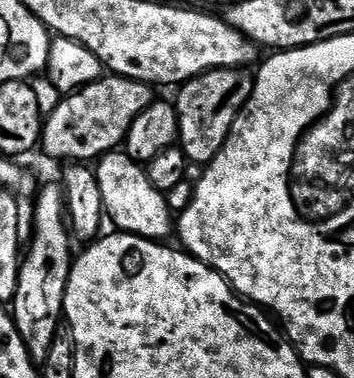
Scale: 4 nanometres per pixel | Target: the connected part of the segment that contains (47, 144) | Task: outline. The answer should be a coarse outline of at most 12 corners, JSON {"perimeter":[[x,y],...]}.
{"perimeter":[[104,76],[41,127],[40,149],[89,164],[114,153],[155,101],[148,82]]}

